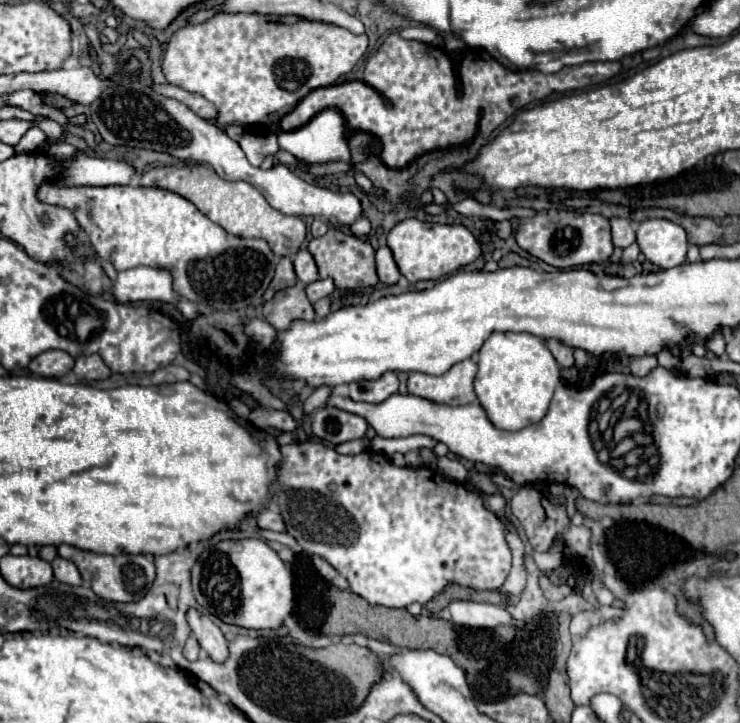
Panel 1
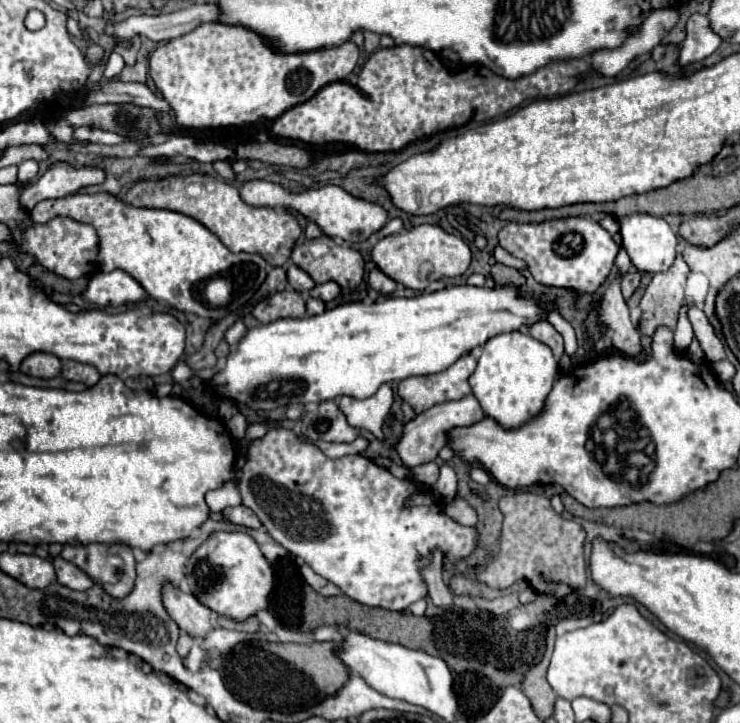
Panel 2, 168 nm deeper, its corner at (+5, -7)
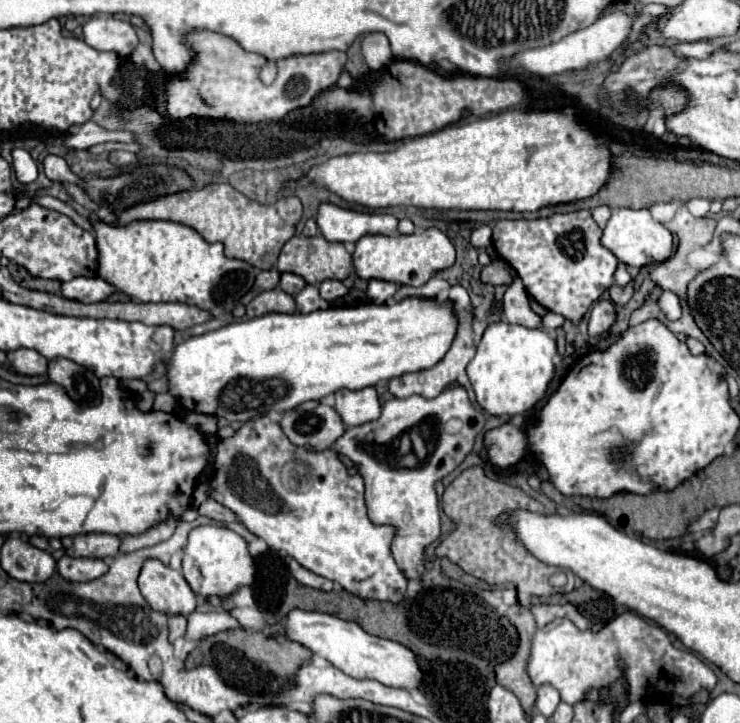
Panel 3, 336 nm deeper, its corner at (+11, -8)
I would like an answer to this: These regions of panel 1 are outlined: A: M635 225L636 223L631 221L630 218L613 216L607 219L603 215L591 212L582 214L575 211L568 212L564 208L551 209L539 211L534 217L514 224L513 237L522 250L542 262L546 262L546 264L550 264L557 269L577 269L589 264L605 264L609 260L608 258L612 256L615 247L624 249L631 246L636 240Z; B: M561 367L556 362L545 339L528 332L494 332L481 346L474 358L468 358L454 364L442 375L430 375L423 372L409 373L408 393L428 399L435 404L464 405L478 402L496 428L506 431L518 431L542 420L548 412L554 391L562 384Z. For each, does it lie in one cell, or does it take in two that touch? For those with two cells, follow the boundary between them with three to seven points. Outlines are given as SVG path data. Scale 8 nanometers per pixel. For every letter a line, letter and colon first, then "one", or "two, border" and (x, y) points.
A: two, border (609, 219), (611, 242), (614, 247)
B: two, border (475, 359), (477, 371), (472, 385), (478, 401)

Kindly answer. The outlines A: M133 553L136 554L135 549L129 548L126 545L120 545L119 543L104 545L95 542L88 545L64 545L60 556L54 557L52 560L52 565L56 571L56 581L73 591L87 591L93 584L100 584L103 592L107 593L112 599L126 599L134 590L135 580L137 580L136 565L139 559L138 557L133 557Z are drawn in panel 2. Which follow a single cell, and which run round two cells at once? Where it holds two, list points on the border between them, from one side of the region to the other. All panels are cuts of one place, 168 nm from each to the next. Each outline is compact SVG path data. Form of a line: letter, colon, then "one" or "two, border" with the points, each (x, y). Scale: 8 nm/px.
A: two, border (60, 556), (78, 566), (94, 583)

